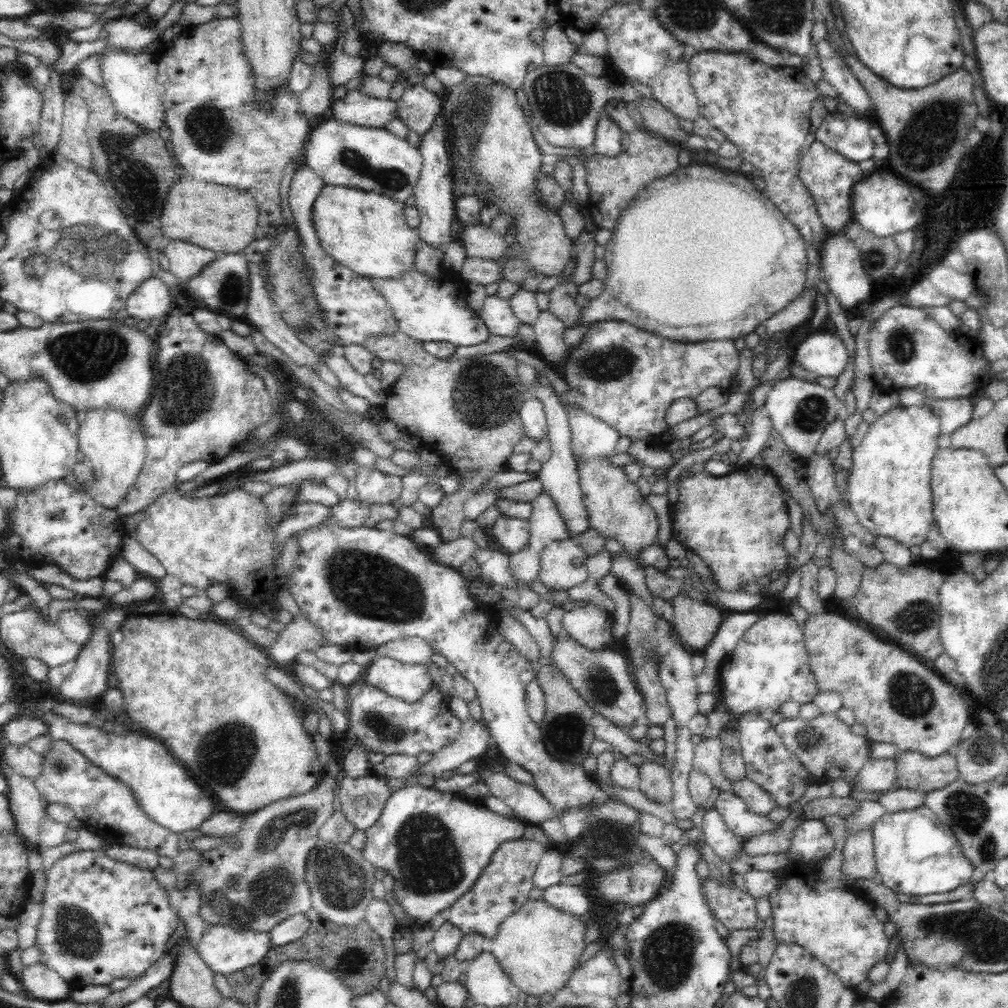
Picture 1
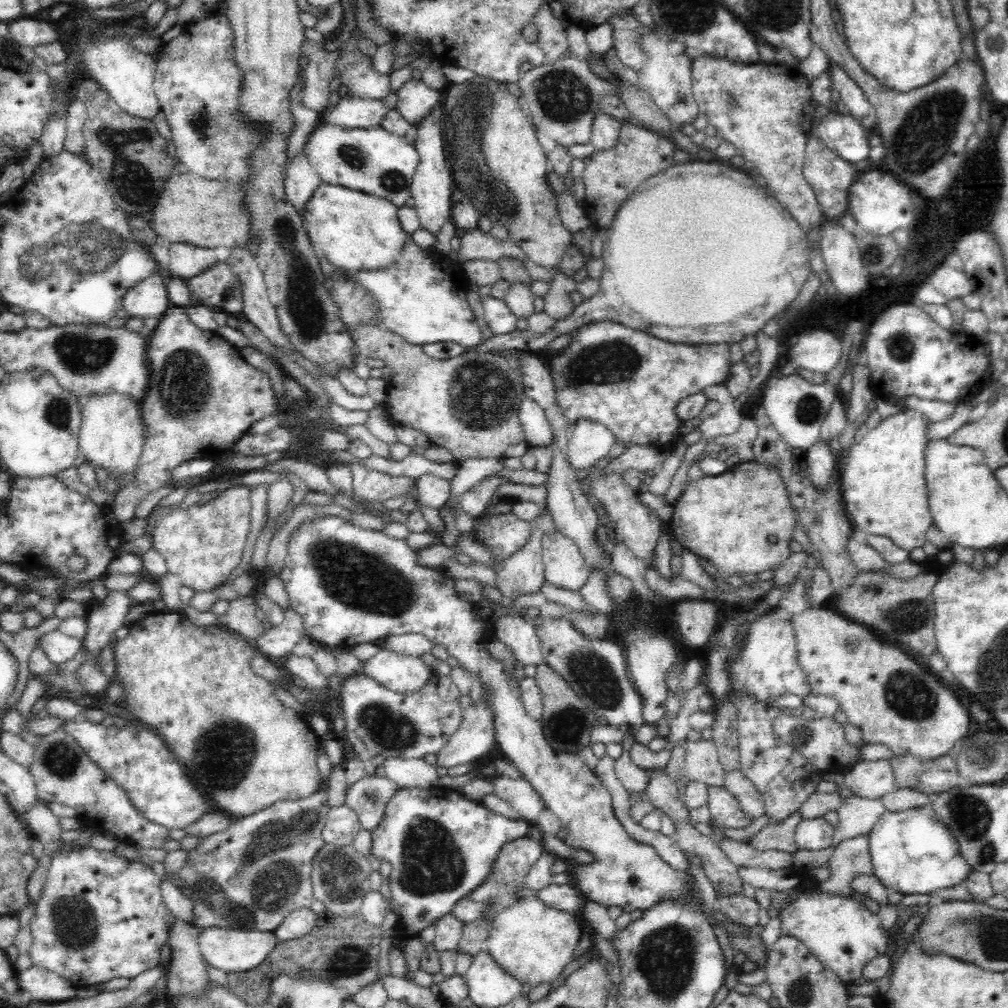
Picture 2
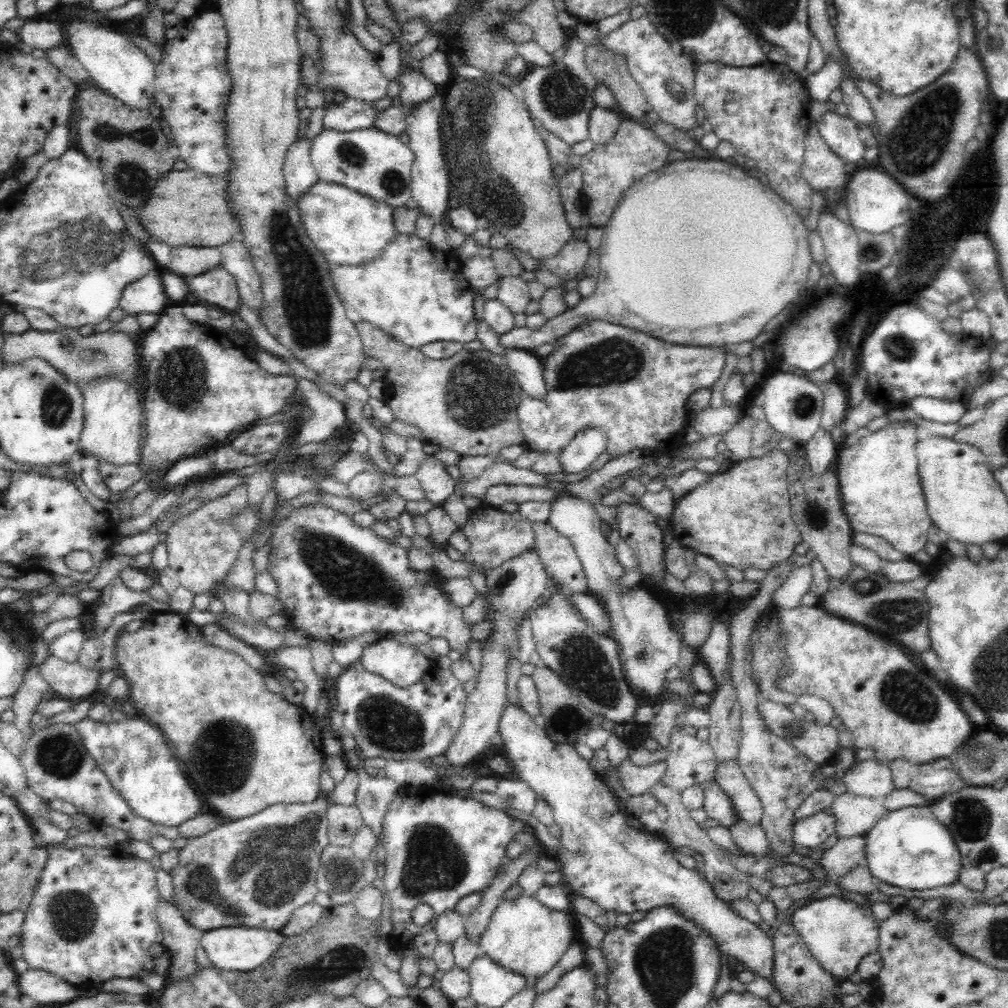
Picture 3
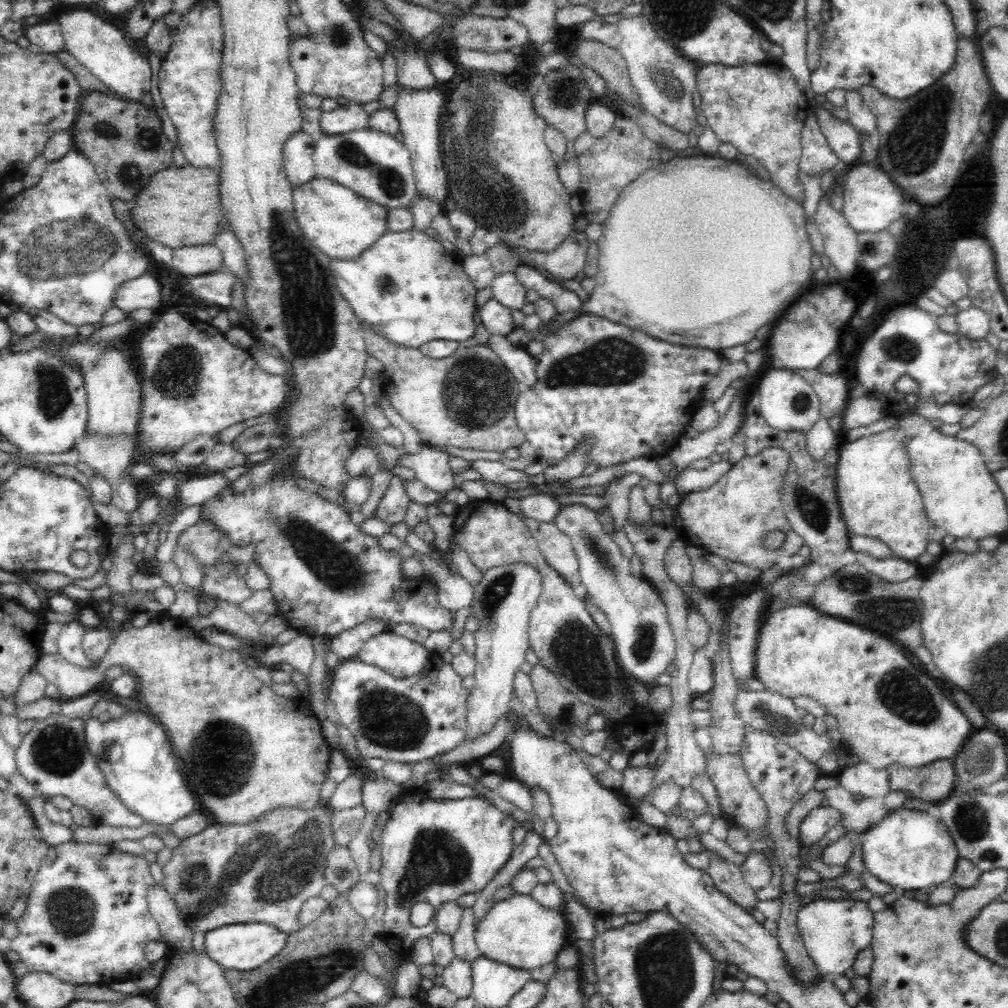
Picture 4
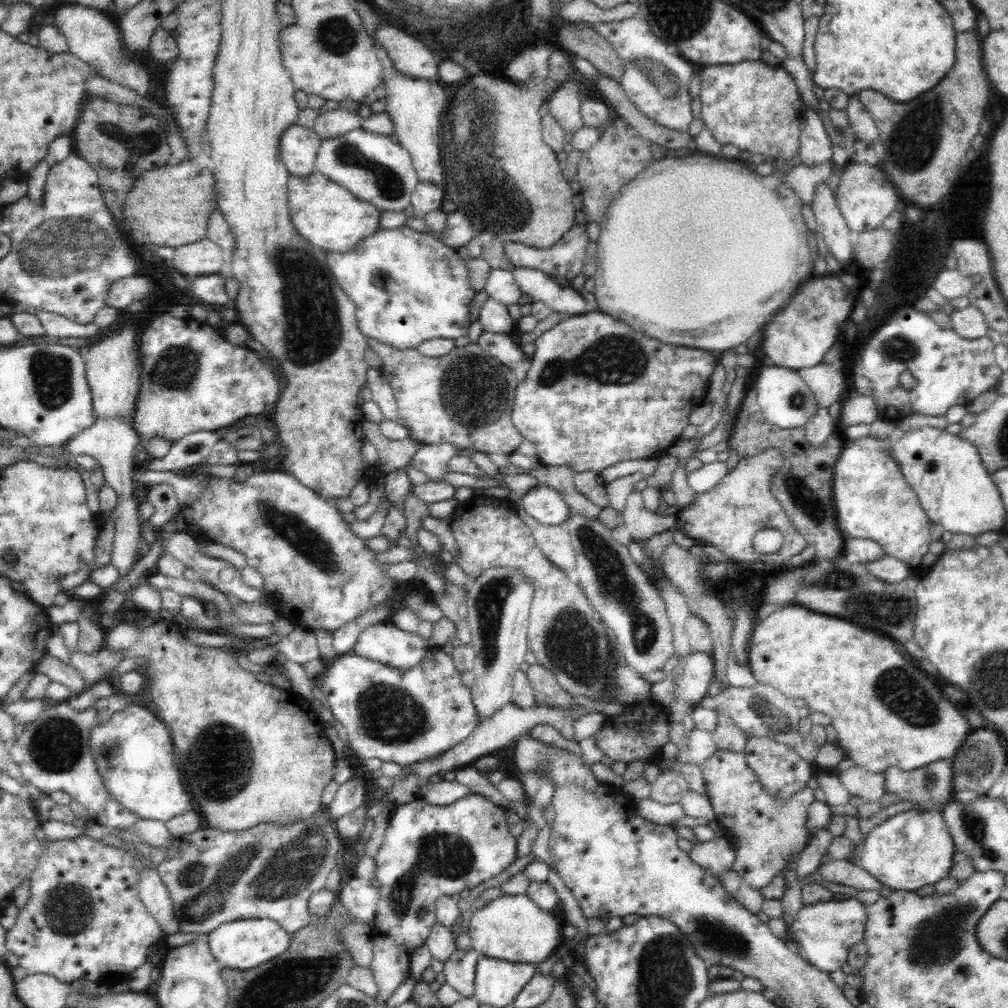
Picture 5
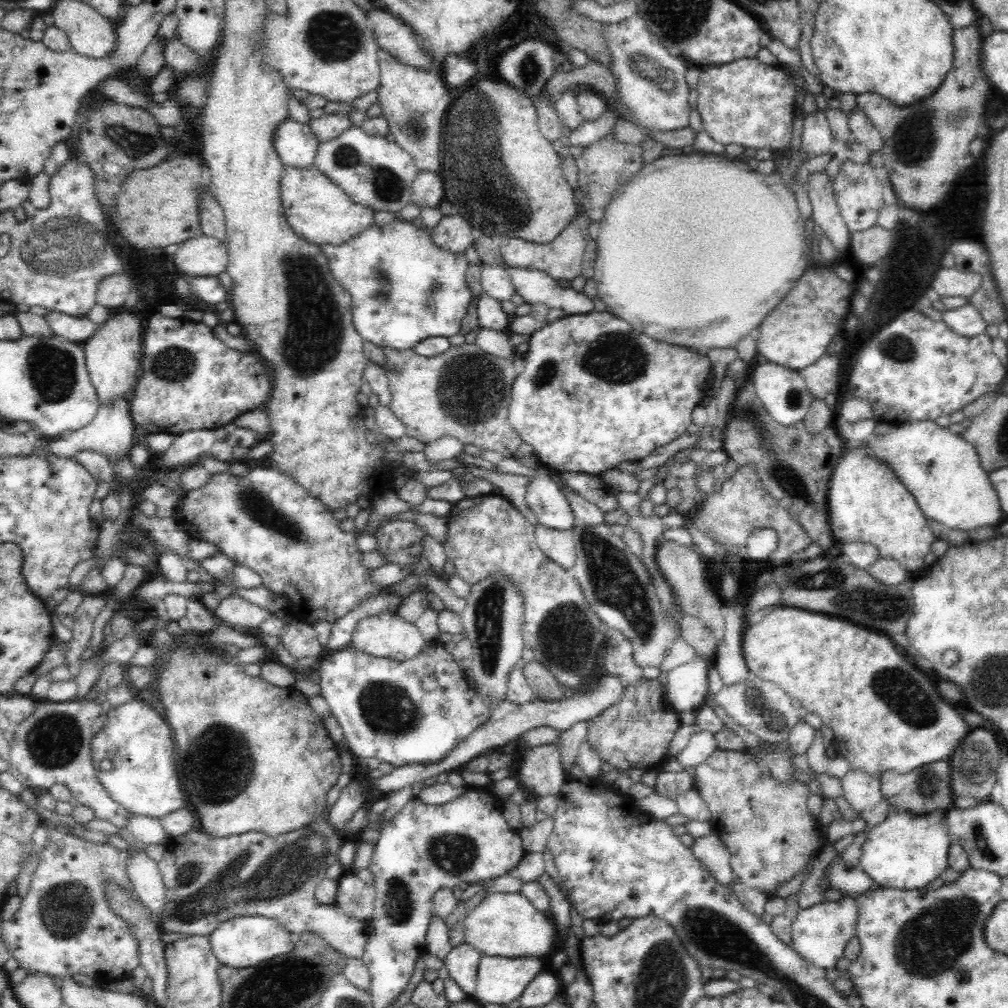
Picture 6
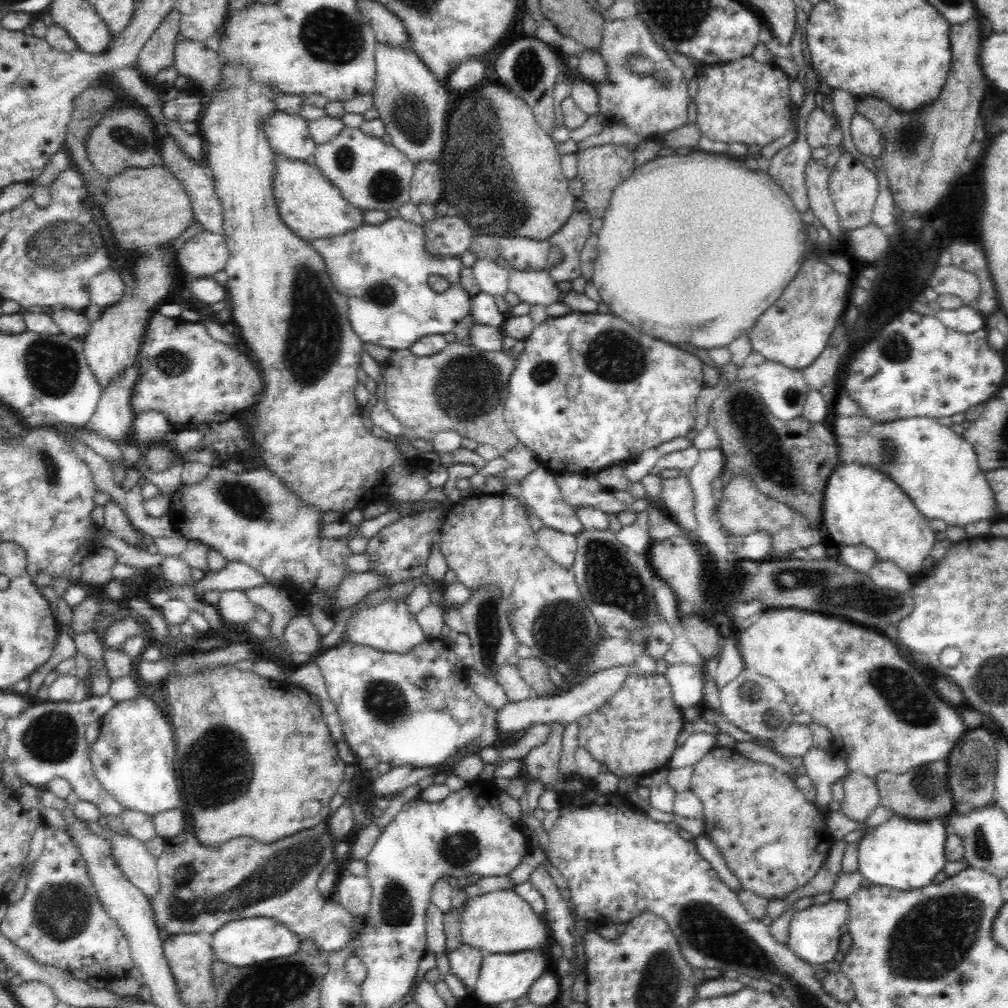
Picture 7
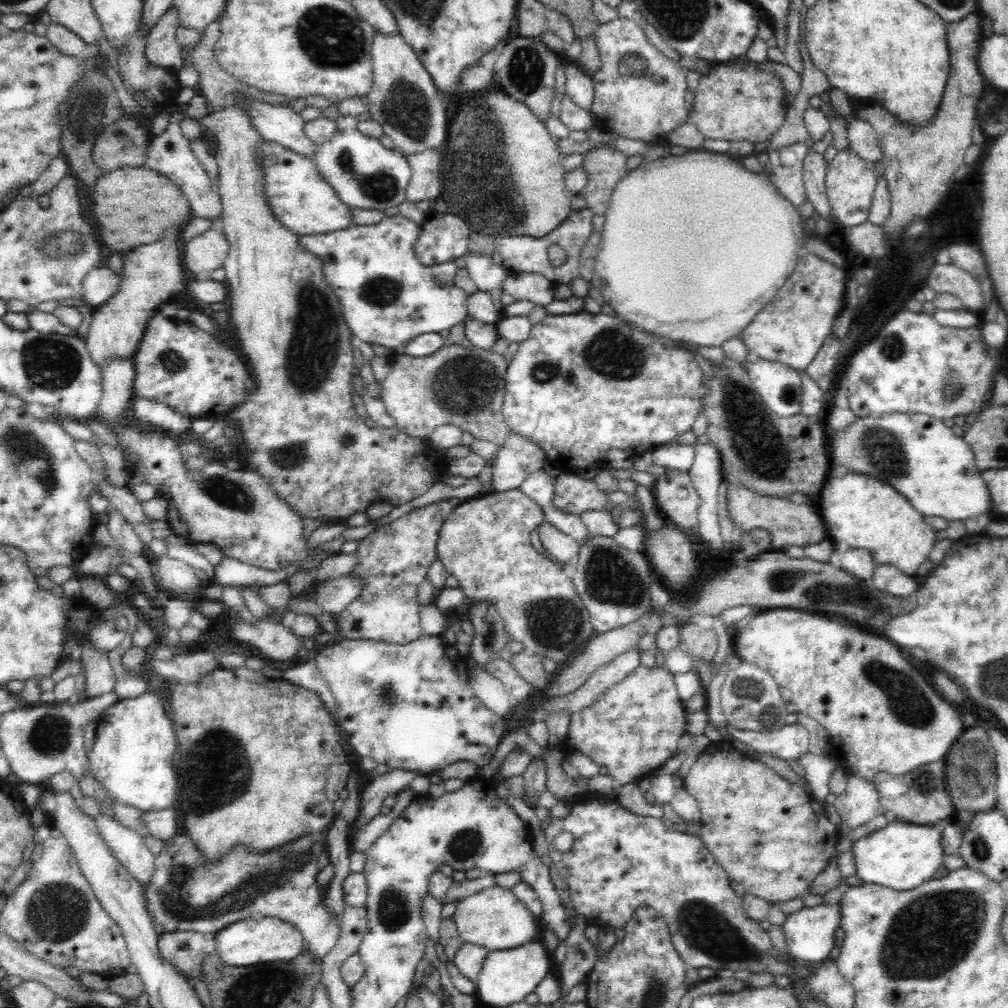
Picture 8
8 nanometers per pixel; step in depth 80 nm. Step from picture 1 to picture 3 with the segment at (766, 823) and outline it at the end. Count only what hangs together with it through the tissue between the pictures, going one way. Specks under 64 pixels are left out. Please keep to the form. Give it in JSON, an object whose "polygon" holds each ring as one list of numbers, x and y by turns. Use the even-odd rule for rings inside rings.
{"polygon":[[716,781,703,782,701,787,705,792,703,807,710,819,717,820,720,825,725,827,731,827,738,821,742,821,738,813,734,811,730,797,718,786]]}

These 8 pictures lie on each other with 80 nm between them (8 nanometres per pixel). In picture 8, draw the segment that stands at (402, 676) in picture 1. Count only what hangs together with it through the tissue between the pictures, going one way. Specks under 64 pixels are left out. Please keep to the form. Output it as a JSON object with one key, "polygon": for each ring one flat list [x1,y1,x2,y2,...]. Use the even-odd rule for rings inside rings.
{"polygon":[[454,497,411,510,360,540,355,553,360,564,351,574,362,577,366,588,358,600,334,616,339,639,403,645,423,635,418,616,422,607,416,599,417,589,427,578,430,564,438,557,437,540,441,526,462,501]]}

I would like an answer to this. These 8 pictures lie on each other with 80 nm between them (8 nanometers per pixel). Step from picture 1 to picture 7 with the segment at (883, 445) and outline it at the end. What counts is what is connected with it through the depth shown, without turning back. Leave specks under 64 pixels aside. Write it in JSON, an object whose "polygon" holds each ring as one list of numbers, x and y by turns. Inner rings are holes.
{"polygon":[[853,459,848,462,840,462,836,468,832,471,829,476,828,482,826,483,826,488,823,494,823,518,825,524,825,530,827,534,827,539,829,543,835,543,838,545,863,545,868,548,874,549,876,552,876,557,878,560,891,561,894,562,901,570,904,570,908,575,914,577,914,572,922,571,923,560,930,555,931,549,937,538,937,534,930,530,927,525,929,520,916,508,914,501,892,480,885,472,878,470,877,468,872,468,868,464,860,464,857,460]]}

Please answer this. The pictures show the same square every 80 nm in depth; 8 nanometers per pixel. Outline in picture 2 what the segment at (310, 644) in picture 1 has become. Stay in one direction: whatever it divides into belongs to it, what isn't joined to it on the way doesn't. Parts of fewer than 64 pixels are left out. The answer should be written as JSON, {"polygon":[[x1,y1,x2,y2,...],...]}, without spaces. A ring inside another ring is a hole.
{"polygon":[[286,609,285,618,279,625,268,629,259,639,250,643,269,659,292,656,295,646,302,638,308,637,303,618,292,609]]}

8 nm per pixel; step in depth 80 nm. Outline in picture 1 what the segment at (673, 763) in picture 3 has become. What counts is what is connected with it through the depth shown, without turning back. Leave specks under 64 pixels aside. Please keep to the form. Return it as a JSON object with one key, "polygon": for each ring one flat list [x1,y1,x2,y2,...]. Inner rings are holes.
{"polygon":[[719,736,704,739,694,747,693,768,709,776,714,786,718,786,720,790,732,791,733,785,722,772,722,751,723,744]]}

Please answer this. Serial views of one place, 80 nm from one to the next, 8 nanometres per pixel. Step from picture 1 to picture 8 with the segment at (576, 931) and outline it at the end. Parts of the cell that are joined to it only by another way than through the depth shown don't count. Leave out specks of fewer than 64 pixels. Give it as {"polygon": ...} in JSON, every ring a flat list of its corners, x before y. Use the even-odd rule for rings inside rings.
{"polygon":[[498,885,460,899,453,914,460,938,464,943,475,944,489,951,518,948,532,941,542,941,542,924,511,889]]}

